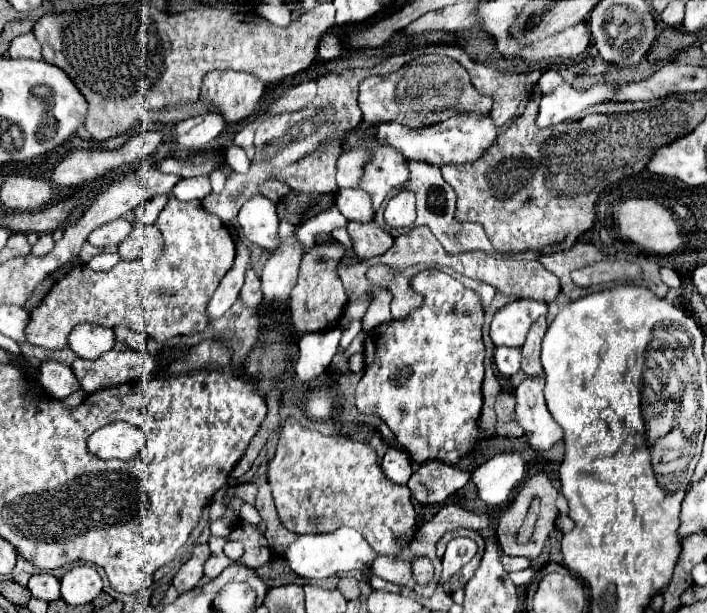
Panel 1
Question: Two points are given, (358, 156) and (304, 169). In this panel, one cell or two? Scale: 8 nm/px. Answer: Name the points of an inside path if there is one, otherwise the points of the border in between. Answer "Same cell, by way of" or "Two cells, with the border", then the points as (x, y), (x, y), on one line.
Two cells, with the border (341, 189), (339, 183), (337, 182), (337, 166), (345, 150)

